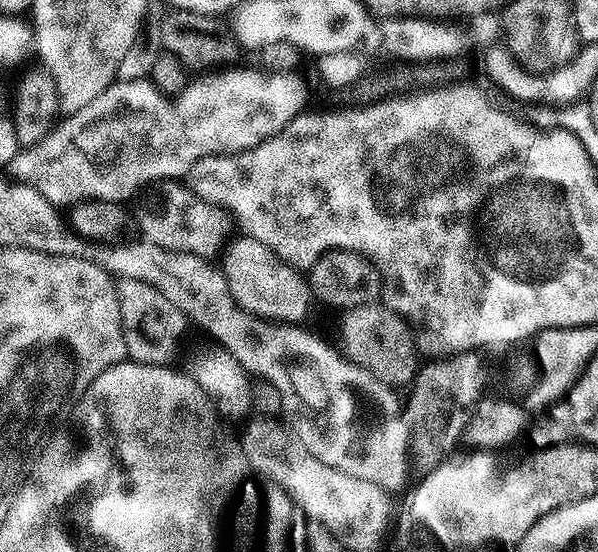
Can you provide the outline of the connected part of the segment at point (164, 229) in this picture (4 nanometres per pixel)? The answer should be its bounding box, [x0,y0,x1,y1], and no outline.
[133,179,233,259]

